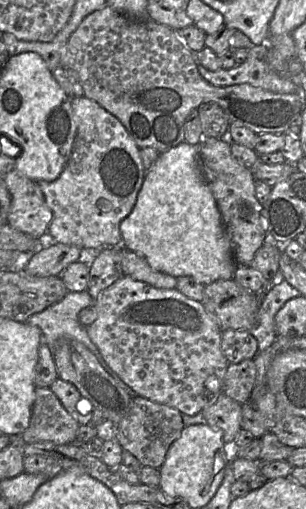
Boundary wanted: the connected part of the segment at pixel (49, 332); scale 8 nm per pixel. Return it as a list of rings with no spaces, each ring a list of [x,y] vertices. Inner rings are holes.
[[[86,290],[68,292],[60,301],[30,316],[26,323],[41,331],[42,342],[51,349],[52,354],[59,339],[70,337],[85,346],[97,358],[102,367],[115,379],[118,379],[104,361],[97,347],[89,339],[86,328],[78,320],[80,311],[90,307],[93,301],[94,299]]]

